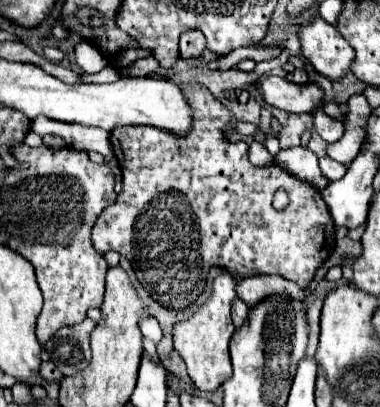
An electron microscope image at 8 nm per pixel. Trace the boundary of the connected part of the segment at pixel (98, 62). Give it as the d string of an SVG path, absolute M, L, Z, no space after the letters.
M80 42L74 52L76 52L76 64L86 74L96 74L96 72L100 72L108 64L104 54L100 54L100 50L96 46L88 44L88 42Z

